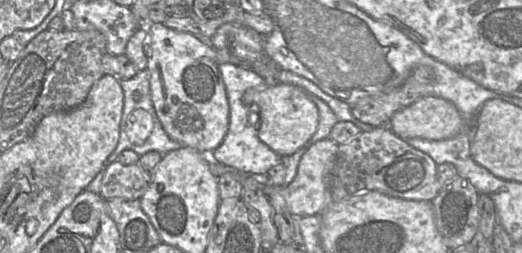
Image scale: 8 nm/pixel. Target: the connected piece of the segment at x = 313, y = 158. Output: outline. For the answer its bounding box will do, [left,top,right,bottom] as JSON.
[255,138,338,217]

